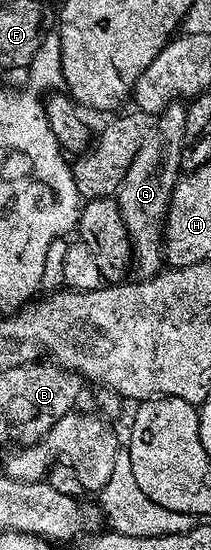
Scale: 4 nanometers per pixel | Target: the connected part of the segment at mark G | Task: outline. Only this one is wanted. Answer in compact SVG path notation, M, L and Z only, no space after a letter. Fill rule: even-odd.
M176 101L170 103L170 105L165 108L164 111L158 116L157 122L155 124L154 131L151 132L151 135L145 142L139 152L137 153L137 157L133 159L133 165L129 165L129 169L125 173L125 177L122 181L119 182L119 190L117 192L117 202L119 205L119 212L121 213L121 217L125 221L125 229L129 233L129 237L131 238L131 253L133 256L133 267L134 270L139 270L138 273L143 277L150 277L153 275L158 275L161 268L165 263L165 256L163 253L163 240L165 238L165 228L167 226L167 210L171 207L171 194L173 193L173 189L175 188L175 182L181 178L181 149L185 146L185 117L187 116L187 108L184 106L182 102Z

